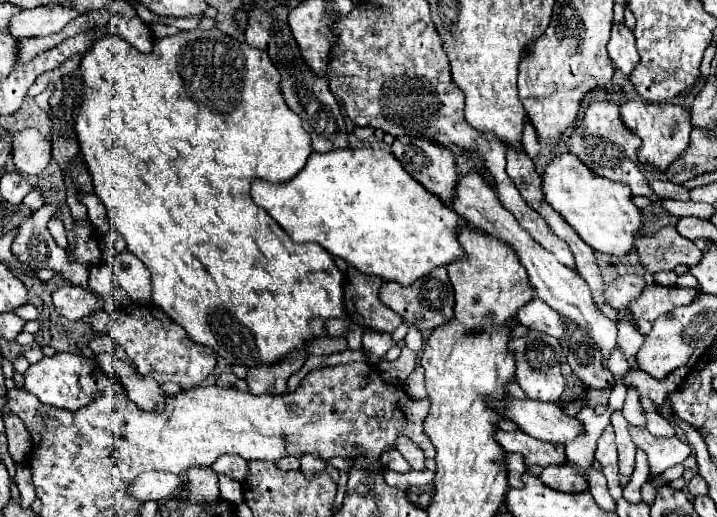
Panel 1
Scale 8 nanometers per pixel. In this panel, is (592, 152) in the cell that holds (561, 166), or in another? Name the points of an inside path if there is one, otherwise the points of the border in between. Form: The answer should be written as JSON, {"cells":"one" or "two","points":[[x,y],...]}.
{"cells":"two","points":[[566,151],[573,153],[582,163],[585,163],[599,176],[629,185],[633,196]]}

